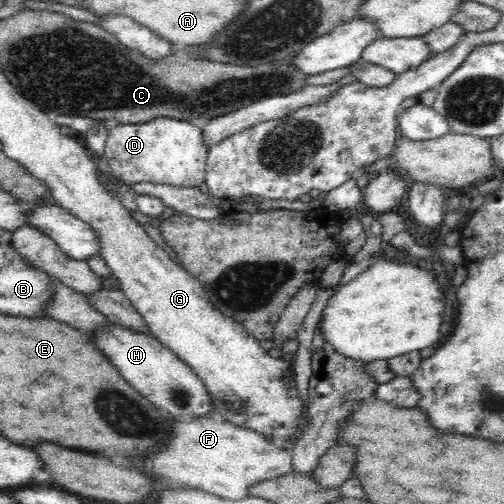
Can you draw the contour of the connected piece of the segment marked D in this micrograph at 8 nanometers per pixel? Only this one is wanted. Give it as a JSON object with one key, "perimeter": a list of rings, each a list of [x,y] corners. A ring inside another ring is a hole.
{"perimeter":[[[157,118],[138,124],[112,125],[107,132],[104,156],[115,176],[126,185],[150,182],[198,188],[205,178],[207,152],[200,124]]]}

